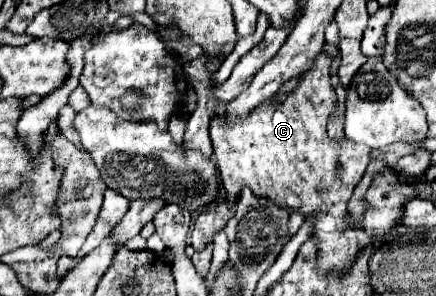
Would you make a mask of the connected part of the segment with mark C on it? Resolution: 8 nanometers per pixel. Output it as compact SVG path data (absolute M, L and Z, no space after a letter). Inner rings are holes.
M320 51L312 69L300 75L298 85L286 95L284 103L268 99L246 117L230 117L228 113L212 115L210 139L226 199L234 201L242 187L250 187L252 193L260 197L272 197L272 201L280 205L302 209L306 217L316 213L312 233L318 237L318 267L322 273L344 273L350 269L356 251L366 247L370 241L378 247L382 243L380 237L400 223L402 203L404 199L414 199L416 191L410 185L402 187L398 183L398 175L386 167L380 175L376 175L366 195L372 205L372 211L362 221L366 231L354 231L348 223L346 205L370 163L370 149L350 140L336 143L328 137L326 121L336 107L336 93L330 85L328 67L330 55Z

